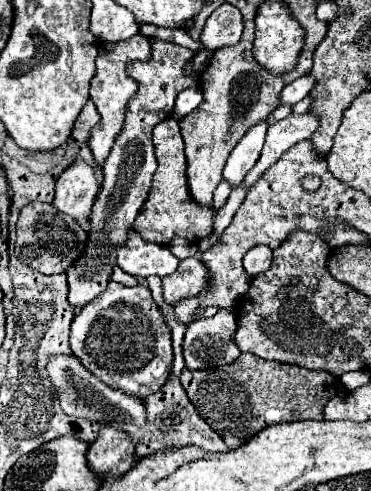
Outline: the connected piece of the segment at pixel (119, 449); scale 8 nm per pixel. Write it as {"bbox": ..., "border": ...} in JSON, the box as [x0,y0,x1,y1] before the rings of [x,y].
{"bbox":[89,425,135,475],"border":[[[103,425],[99,437],[89,447],[89,465],[99,475],[123,475],[135,465],[133,443],[123,429]]]}

